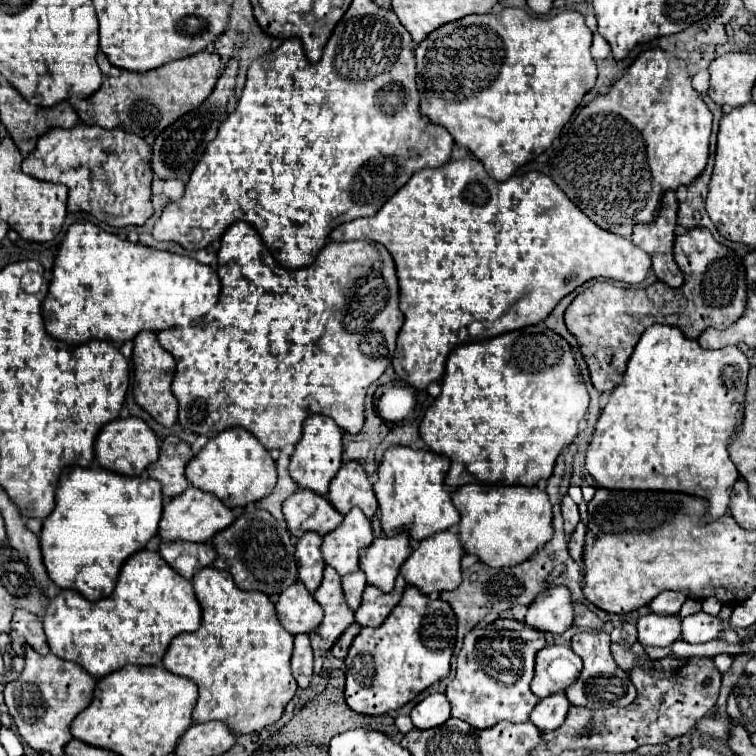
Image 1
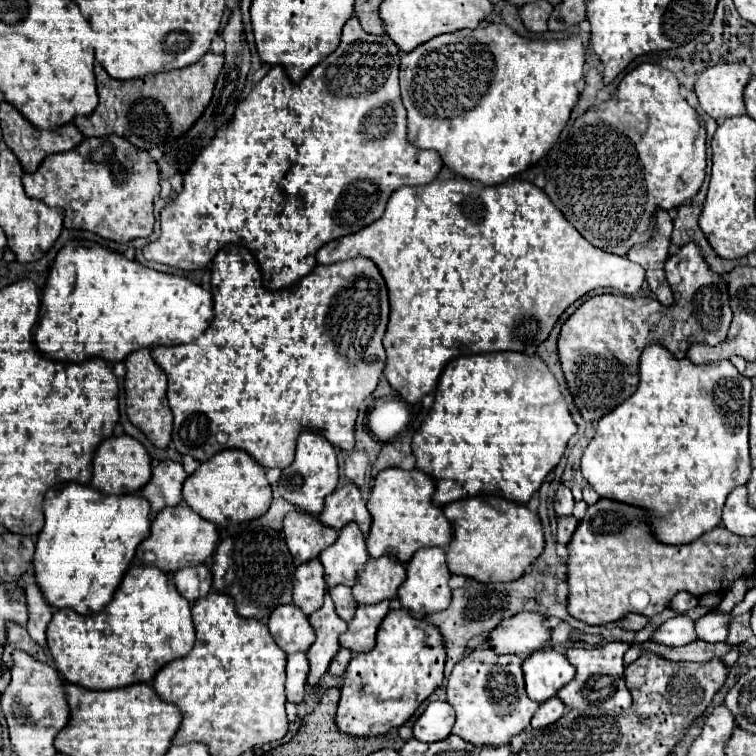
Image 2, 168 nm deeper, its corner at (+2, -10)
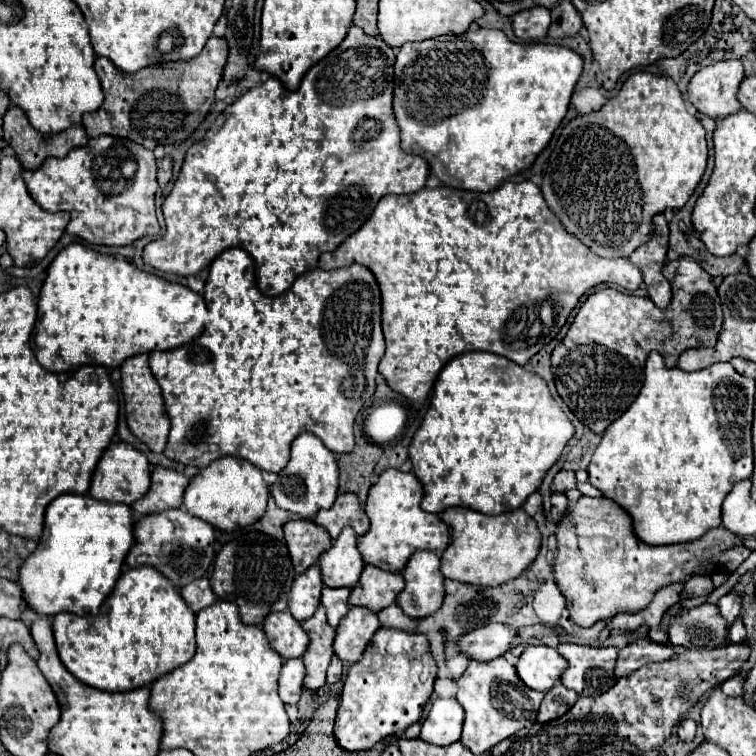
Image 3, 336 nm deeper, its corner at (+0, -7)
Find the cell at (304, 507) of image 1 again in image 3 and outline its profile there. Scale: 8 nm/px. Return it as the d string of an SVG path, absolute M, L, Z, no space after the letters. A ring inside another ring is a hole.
M310 519L288 521L284 525L284 537L296 573L302 573L312 567L318 561L320 553L332 547L328 531Z

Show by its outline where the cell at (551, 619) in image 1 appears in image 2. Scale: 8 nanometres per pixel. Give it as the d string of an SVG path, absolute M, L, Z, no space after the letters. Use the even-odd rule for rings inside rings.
M520 612L500 622L490 634L488 642L496 654L530 656L542 650L550 638L550 628L544 626L544 616L534 612Z

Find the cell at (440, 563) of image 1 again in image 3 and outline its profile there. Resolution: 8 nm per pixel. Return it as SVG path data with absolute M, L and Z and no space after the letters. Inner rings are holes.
M416 551L406 563L406 587L400 591L396 603L414 619L432 615L444 601L444 575L440 571L440 557L432 551Z

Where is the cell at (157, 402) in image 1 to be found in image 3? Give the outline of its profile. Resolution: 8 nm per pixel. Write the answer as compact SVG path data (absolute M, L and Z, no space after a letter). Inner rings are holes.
M134 355L122 363L122 393L124 393L124 407L126 407L126 421L130 431L144 441L152 451L162 453L168 443L168 433L170 433L170 417L166 415L164 399L160 393L160 385L154 379L150 367L148 367L148 355Z

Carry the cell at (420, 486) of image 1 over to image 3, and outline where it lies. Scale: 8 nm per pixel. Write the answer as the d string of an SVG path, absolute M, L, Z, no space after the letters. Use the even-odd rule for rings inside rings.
M386 469L378 481L370 487L366 499L366 515L370 517L370 531L358 539L358 551L362 559L386 571L400 573L416 549L428 549L442 553L450 543L448 525L434 513L420 507L424 487L414 473L402 473L400 469Z

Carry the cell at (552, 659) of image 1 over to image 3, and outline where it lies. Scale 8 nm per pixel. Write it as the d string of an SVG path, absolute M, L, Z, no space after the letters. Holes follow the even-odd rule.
M530 645L520 655L516 663L516 671L520 679L536 691L548 691L554 683L560 681L562 671L566 671L568 663L558 655L556 649L548 645Z

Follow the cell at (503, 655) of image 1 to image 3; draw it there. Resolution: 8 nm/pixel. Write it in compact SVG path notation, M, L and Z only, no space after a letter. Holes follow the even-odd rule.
M504 657L492 661L470 661L464 675L458 679L458 693L456 693L458 703L466 711L460 741L476 755L490 751L502 739L514 735L522 727L528 727L536 721L542 697L544 693L532 691L522 683L516 669Z

